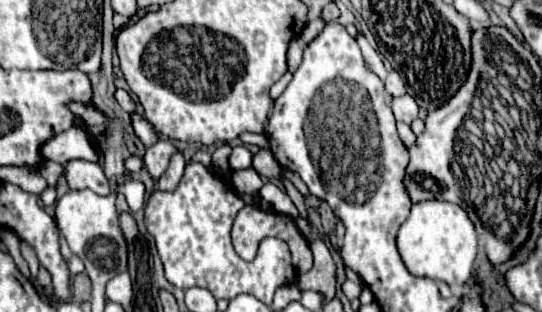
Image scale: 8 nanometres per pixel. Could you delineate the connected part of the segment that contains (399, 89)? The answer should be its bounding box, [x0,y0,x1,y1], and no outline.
[384,71,406,97]

